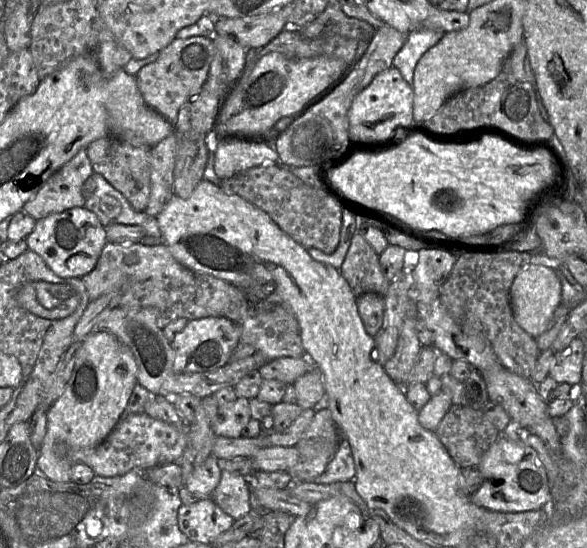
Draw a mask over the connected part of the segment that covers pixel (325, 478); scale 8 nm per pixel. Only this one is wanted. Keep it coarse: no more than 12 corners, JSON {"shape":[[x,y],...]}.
{"shape":[[347,438],[315,483],[354,480],[356,467]]}

